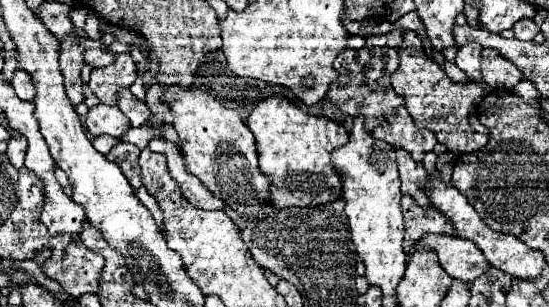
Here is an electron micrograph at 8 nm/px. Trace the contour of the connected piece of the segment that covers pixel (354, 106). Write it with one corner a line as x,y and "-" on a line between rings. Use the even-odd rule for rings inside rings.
363,47
363,49
345,49
337,55
335,69
339,77
331,83
327,99
333,101
339,109
349,115
363,113
367,131
373,131
379,125
387,125
387,113
405,105
405,99
395,93
391,85
385,85
383,79
391,79
397,69
397,49
391,47
-
341,59
341,61
337,61

